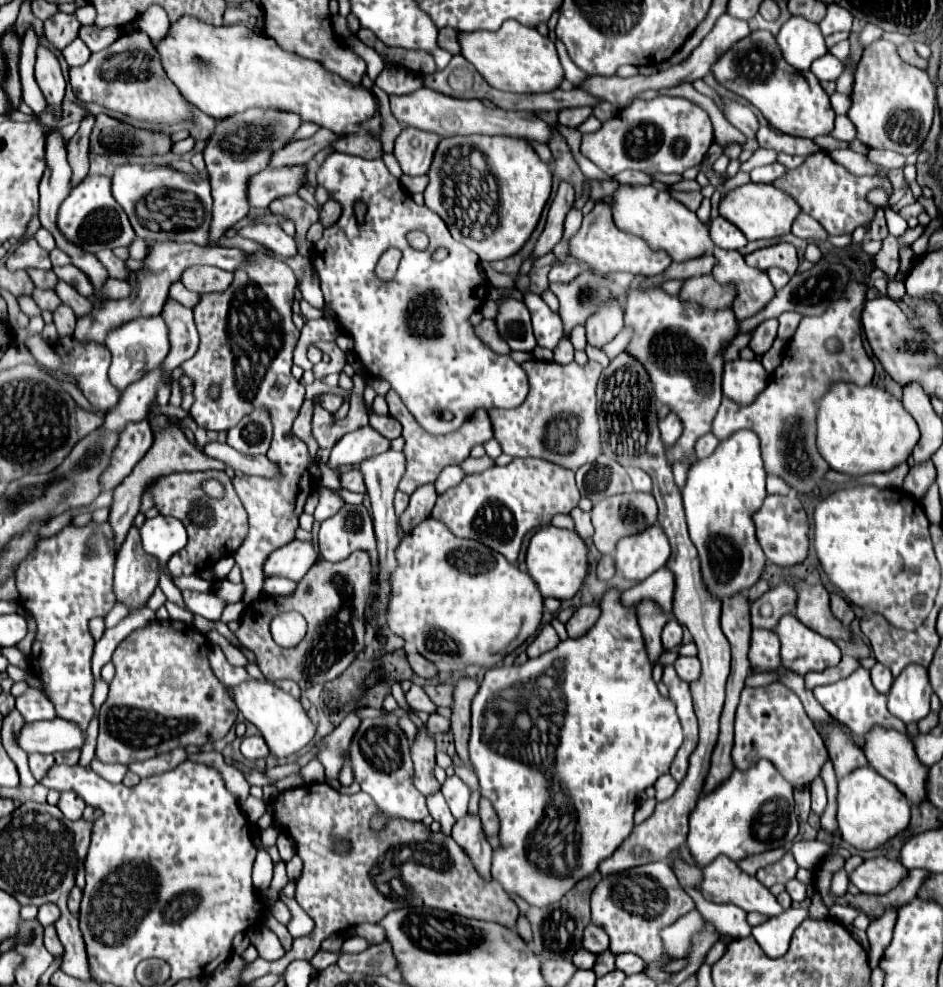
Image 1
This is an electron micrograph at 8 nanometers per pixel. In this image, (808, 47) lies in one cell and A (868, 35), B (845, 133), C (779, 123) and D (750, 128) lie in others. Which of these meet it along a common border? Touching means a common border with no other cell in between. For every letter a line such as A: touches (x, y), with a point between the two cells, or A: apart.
A: apart
B: apart
C: touches (785, 58)
D: apart

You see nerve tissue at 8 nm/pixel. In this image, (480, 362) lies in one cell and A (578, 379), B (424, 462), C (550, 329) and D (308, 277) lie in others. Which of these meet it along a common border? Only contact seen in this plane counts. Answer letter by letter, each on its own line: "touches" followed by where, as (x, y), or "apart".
A: touches (526, 395)
B: touches (422, 426)
C: apart
D: touches (319, 282)

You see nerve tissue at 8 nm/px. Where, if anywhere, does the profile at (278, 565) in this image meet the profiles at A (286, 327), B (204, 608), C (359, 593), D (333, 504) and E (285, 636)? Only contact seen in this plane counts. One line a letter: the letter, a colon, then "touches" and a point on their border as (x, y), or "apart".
A: touches (270, 553)
B: apart
C: touches (307, 572)
D: apart
E: apart

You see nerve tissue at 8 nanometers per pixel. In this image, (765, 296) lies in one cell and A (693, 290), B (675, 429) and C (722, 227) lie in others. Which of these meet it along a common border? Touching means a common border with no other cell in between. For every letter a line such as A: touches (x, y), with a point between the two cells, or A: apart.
A: touches (726, 284)
B: apart
C: touches (725, 248)

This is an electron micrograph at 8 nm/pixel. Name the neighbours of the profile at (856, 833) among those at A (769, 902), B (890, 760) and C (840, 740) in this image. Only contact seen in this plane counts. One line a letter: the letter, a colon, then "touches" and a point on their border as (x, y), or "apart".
A: apart
B: touches (890, 782)
C: touches (853, 770)

